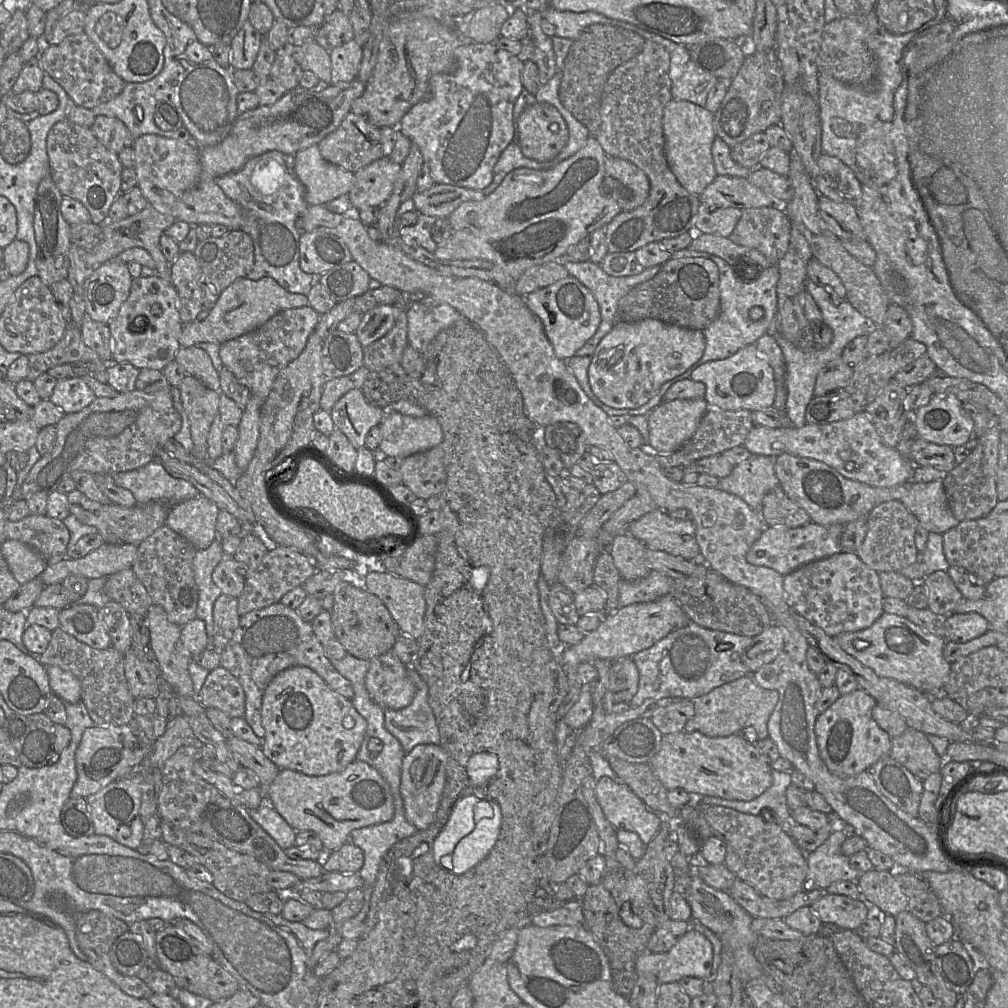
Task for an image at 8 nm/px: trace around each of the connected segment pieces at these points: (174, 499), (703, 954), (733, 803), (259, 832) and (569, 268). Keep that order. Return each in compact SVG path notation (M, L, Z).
M155 461L113 477L116 485L134 495L136 504L163 502L173 505L199 496L198 490L190 482L171 476Z
M690 928L677 943L665 953L657 973L661 983L678 983L686 977L712 981L713 947L702 933Z
M771 770L772 785L751 801L728 800L718 797L689 793L689 804L707 804L726 807L741 813L761 816L764 821L775 822L785 827L793 821L787 805L786 791L791 783L791 774Z
M221 797L206 807L202 816L201 833L215 839L229 849L255 857L266 864L270 870L287 871L299 879L318 877L324 872L319 861L289 858L284 849L251 818L249 810L226 797Z
M585 261L563 263L568 274L575 277L595 297L600 311L600 324L595 334L575 353L577 357L592 357L602 338L607 335L616 322L616 310L620 299L625 296L636 285L652 279L660 270L661 266L646 268L643 272L633 276L614 277L608 275L599 264Z

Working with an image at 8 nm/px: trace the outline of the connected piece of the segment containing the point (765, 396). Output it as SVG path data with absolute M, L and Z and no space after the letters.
M755 345L745 346L729 358L706 362L694 369L690 376L693 381L705 385L705 401L712 408L754 412L773 407L776 395L774 371Z

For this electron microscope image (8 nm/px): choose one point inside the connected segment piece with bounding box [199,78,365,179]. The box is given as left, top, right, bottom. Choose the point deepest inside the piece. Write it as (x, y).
(301, 118)

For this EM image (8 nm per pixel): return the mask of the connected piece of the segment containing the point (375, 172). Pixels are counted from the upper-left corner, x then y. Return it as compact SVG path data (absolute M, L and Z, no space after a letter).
M383 156L354 173L354 182L348 192L352 210L372 206L380 208L391 196L401 165Z

